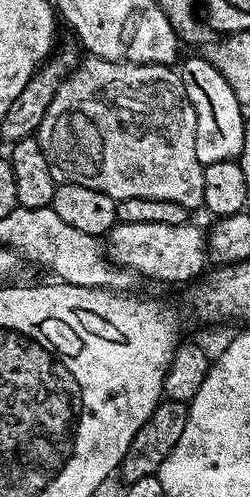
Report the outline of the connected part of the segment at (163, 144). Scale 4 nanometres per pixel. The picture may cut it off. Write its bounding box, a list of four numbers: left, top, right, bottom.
[35,56,205,211]

